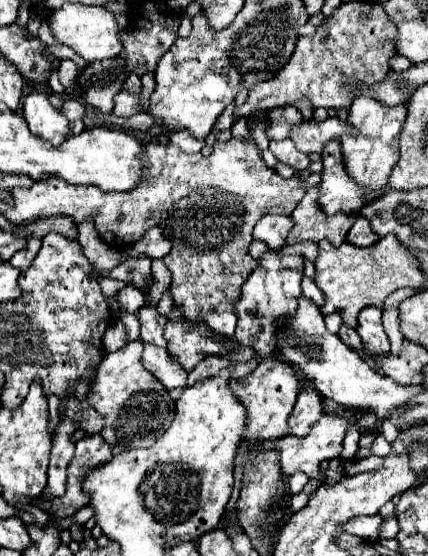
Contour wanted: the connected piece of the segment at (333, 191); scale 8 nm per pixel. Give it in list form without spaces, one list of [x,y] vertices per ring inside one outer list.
[[[327,142],[321,152],[323,170],[319,182],[319,206],[325,214],[357,212],[363,204],[363,190],[347,176],[339,142]]]

